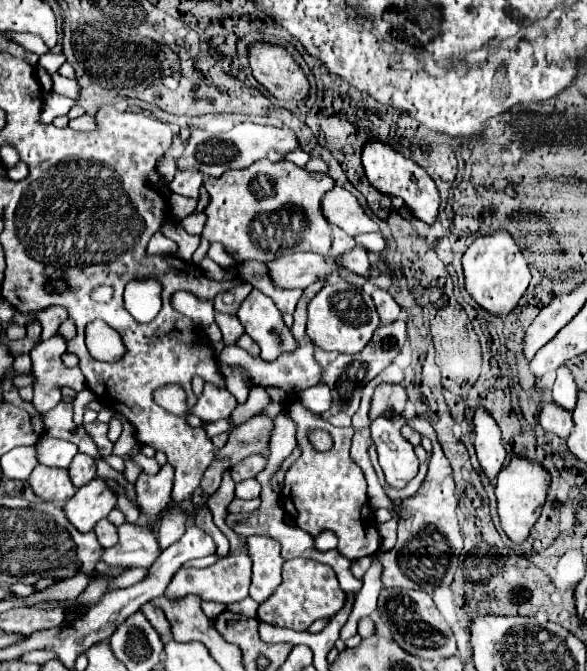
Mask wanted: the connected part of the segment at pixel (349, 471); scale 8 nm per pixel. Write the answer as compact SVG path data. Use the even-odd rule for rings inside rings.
M297 398L289 400L287 412L297 422L297 444L303 454L285 474L281 488L281 504L285 512L311 536L317 536L321 530L333 530L339 538L337 550L349 560L375 554L379 550L379 532L367 498L367 482L363 470L349 456L353 428L337 428L323 422L317 414L305 410ZM313 430L329 432L333 438L333 448L327 452L317 452L309 440L309 432Z

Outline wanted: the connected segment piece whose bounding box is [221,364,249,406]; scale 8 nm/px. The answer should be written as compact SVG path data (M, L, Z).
M221 364L221 372L223 372L223 378L225 378L225 382L227 382L227 390L237 398L237 404L239 404L239 406L245 404L245 402L247 402L249 388L247 388L245 382L239 378L241 374L239 374L239 372L235 374L235 370L231 372L231 366L227 366L227 364Z

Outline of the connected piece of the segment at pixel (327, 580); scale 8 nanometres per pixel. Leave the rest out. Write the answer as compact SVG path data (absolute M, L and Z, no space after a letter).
M293 558L283 564L283 582L269 596L267 602L259 606L259 618L271 626L291 628L291 630L307 630L311 622L317 618L335 616L345 602L345 592L339 588L337 576L331 566L309 560L309 558Z

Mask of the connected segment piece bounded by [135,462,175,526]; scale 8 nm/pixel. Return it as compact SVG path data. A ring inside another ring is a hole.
M167 462L159 468L155 476L139 474L137 478L137 502L141 512L147 514L149 522L155 526L155 516L171 502L171 486L173 486L175 468Z

